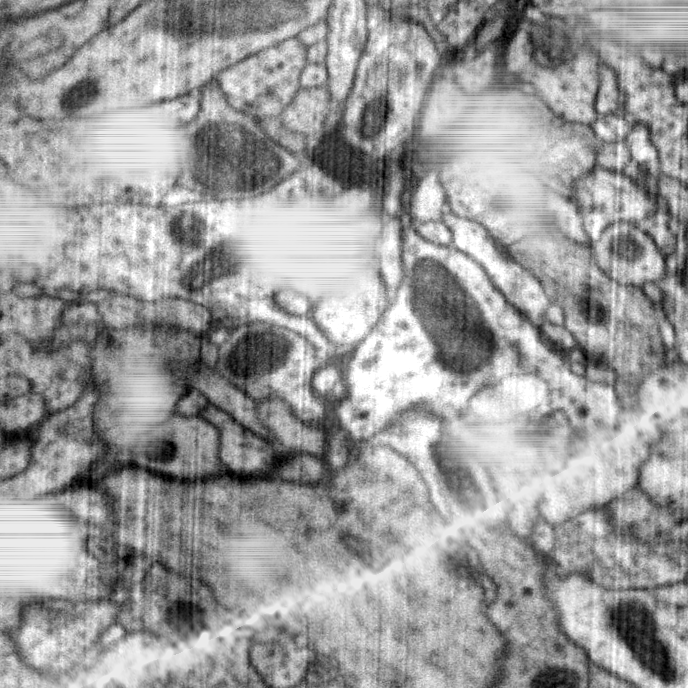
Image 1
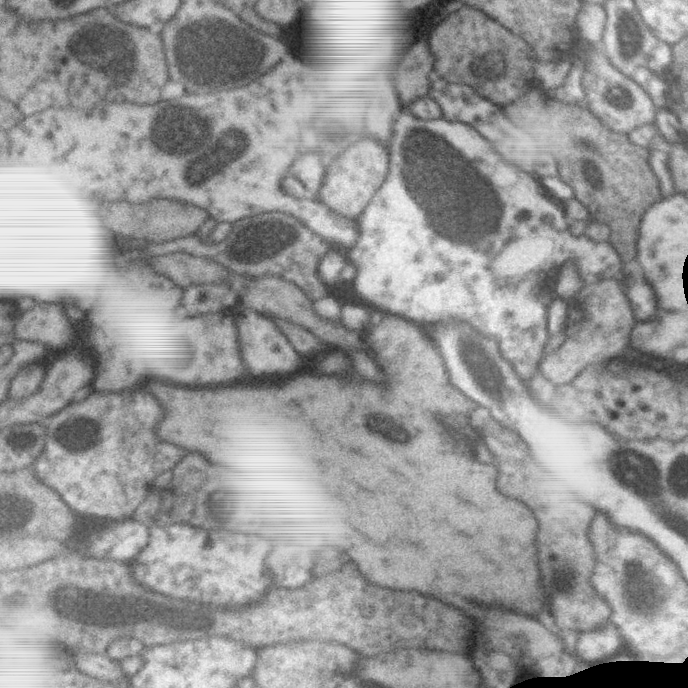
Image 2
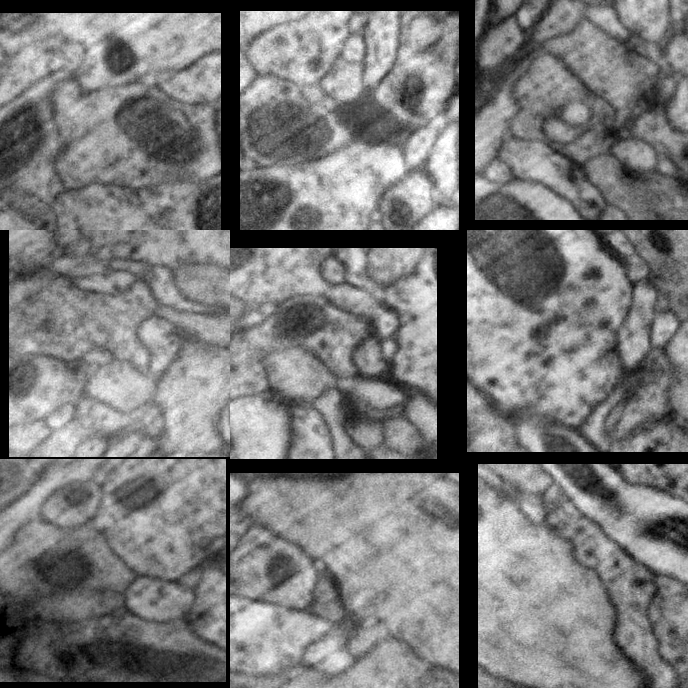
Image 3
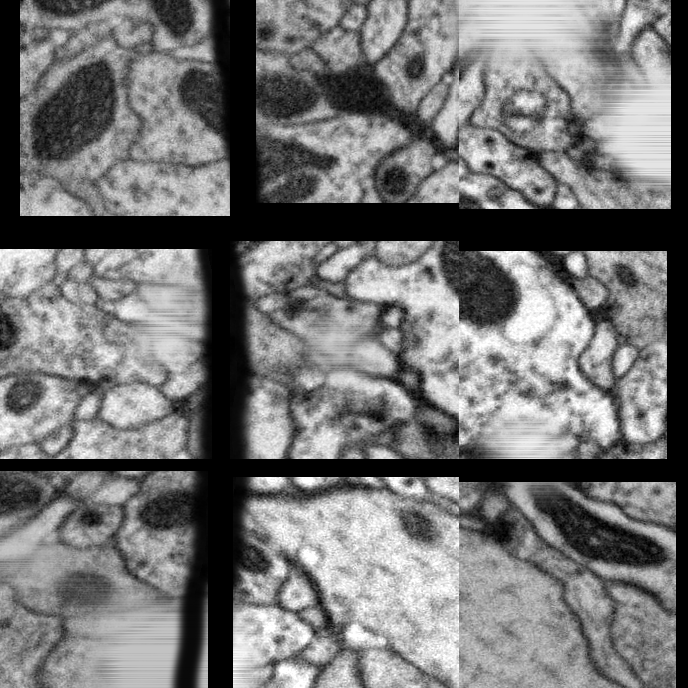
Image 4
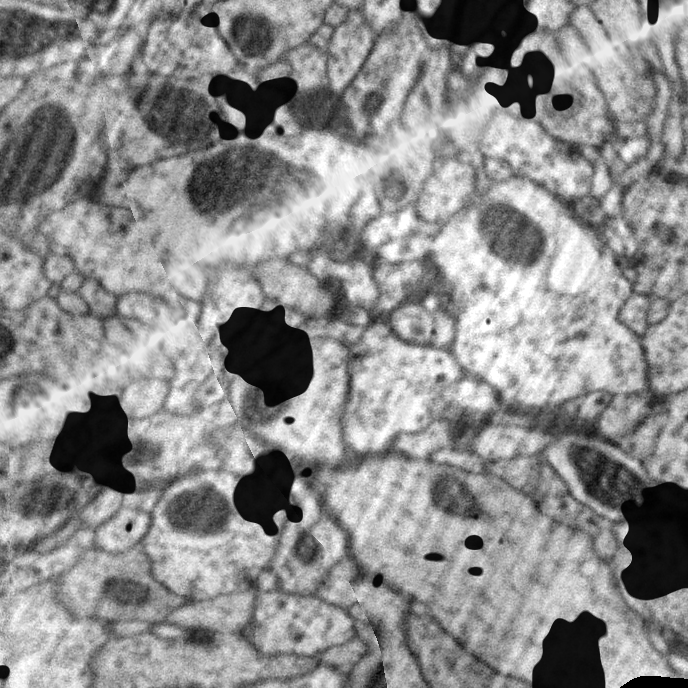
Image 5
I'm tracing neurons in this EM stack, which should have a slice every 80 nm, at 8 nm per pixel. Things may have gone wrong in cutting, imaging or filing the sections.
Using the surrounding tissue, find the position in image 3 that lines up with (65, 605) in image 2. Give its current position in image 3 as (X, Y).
(110, 660)

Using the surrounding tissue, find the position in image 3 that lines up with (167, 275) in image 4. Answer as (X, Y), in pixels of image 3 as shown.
(161, 254)

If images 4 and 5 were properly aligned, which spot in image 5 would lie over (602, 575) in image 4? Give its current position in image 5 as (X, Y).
(622, 525)

